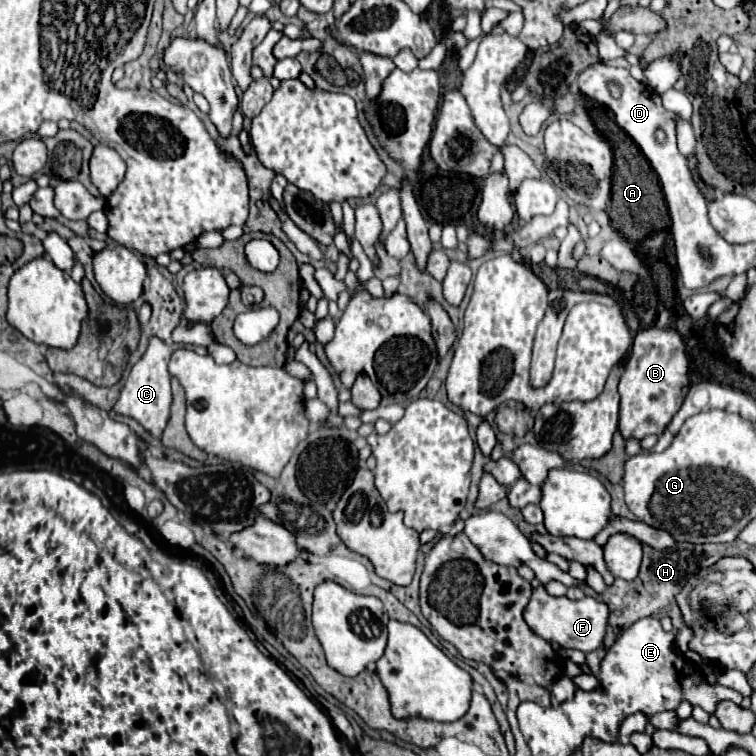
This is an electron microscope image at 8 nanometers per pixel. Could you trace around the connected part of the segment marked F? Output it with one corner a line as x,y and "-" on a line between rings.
538,586
524,608
524,620
528,626
542,636
544,640
558,644
562,648
576,648
582,652
592,652
602,644
606,624
608,624
608,606
594,598
582,598
582,600
568,600
566,596
554,598
546,594
544,586

